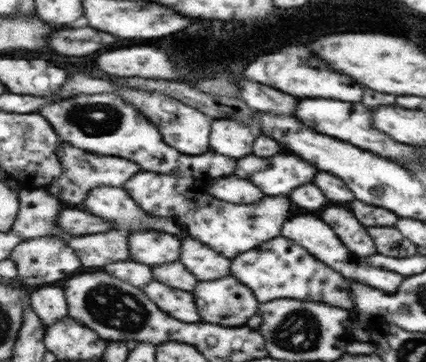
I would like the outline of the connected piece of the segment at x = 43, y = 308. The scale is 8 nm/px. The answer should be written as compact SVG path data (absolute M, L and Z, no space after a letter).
M62 284L37 288L32 295L32 306L47 327L70 316L70 303Z

